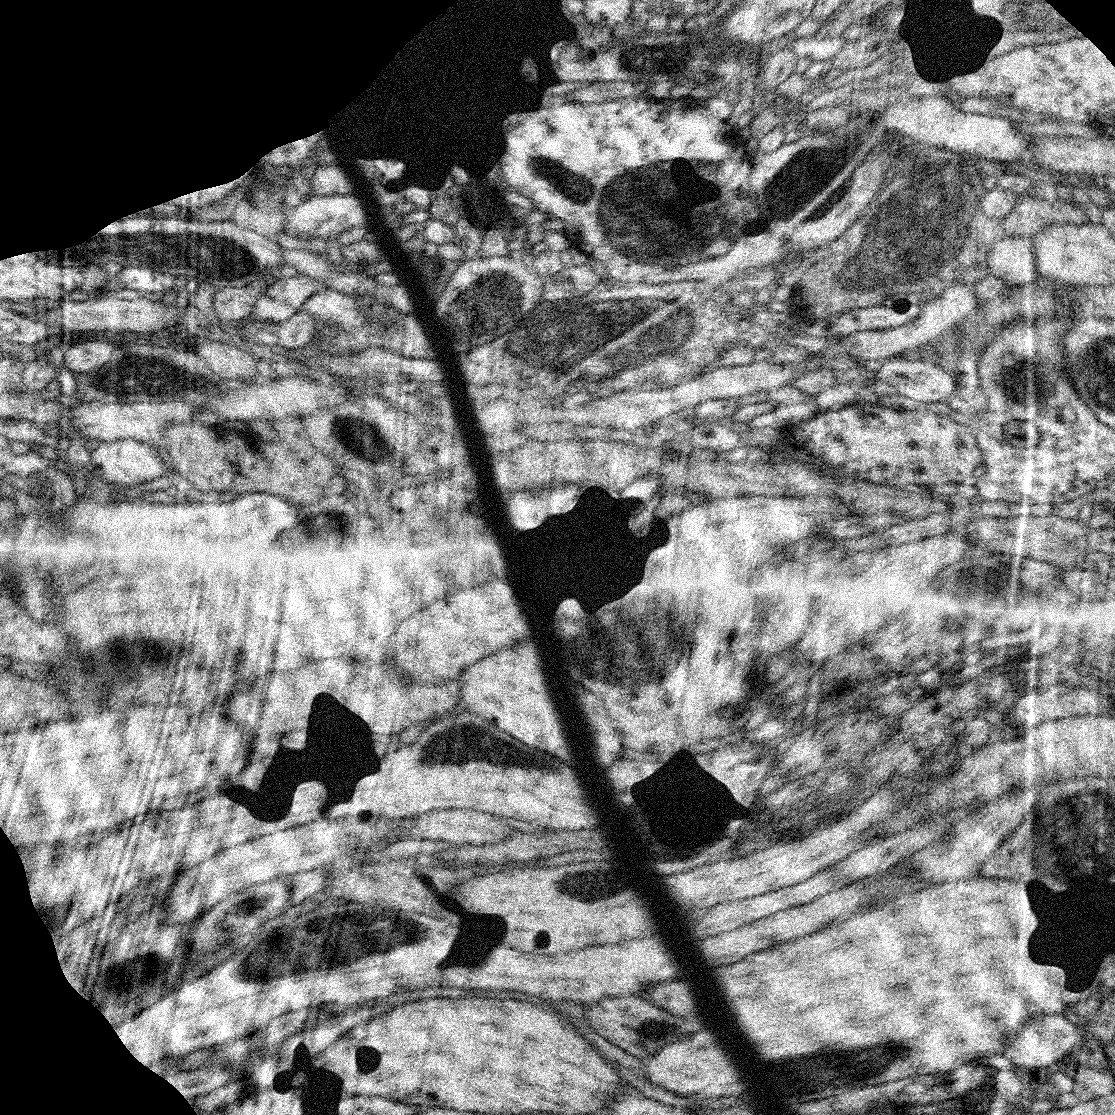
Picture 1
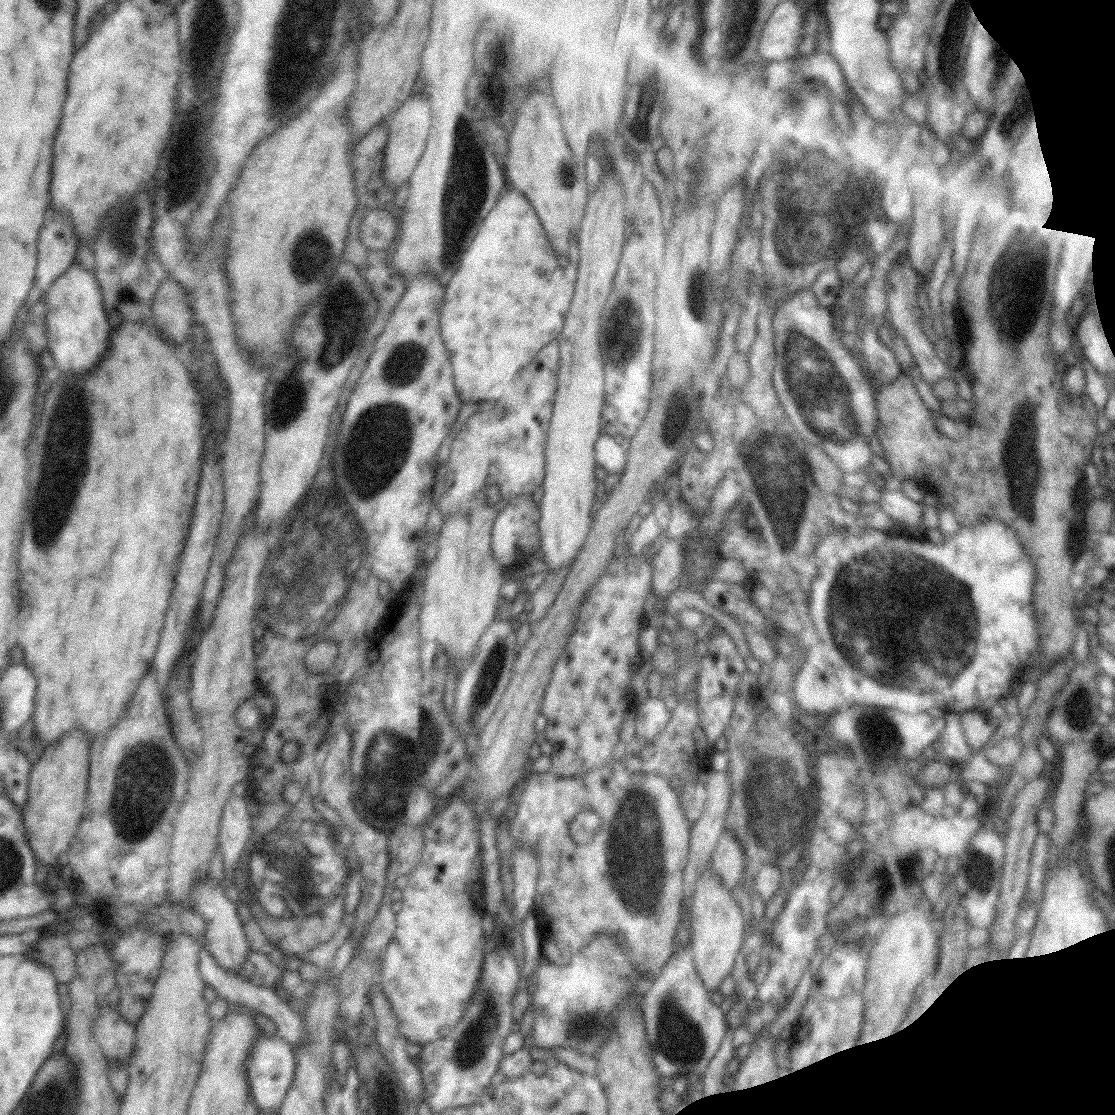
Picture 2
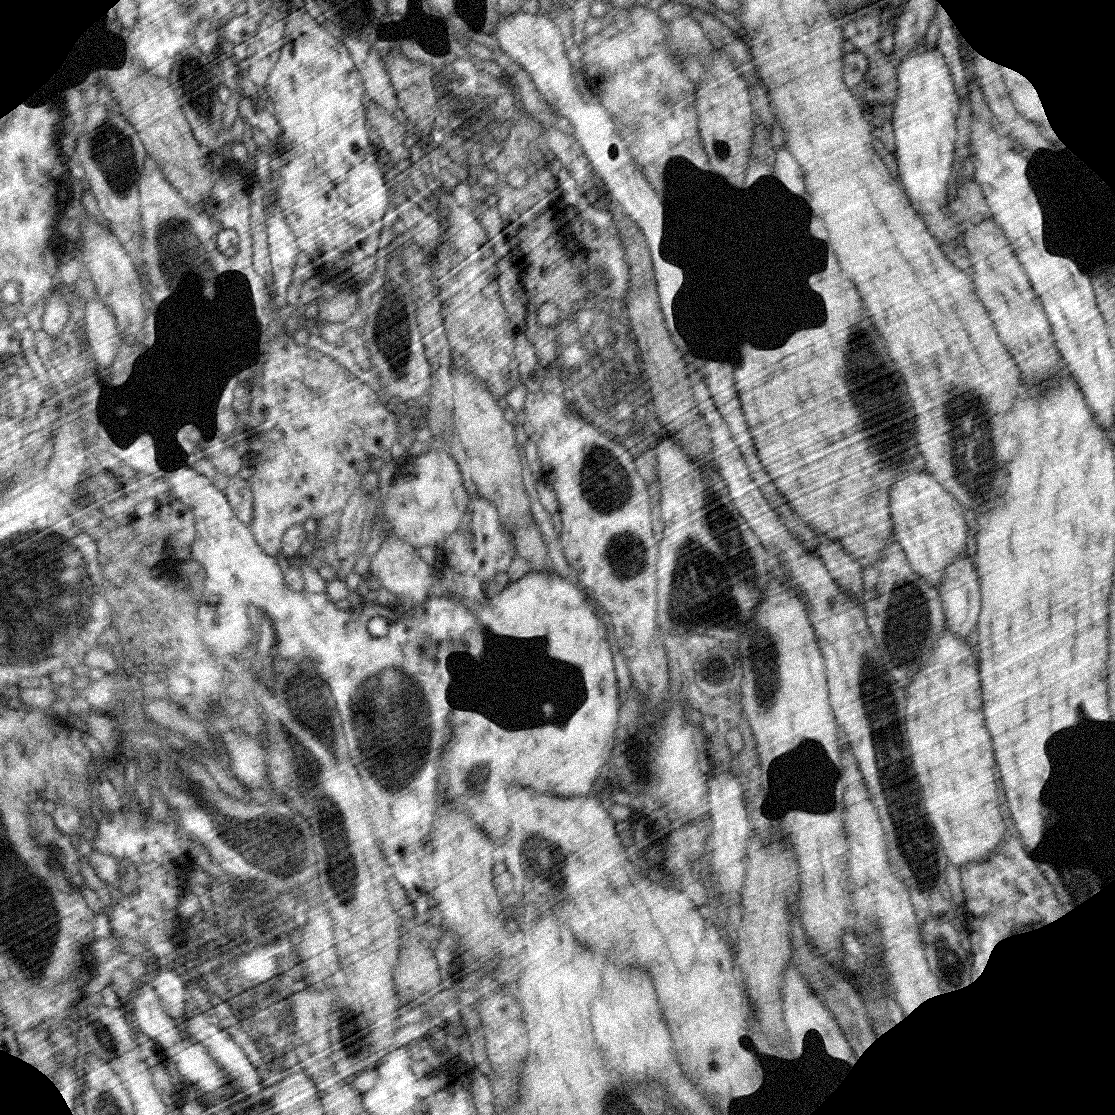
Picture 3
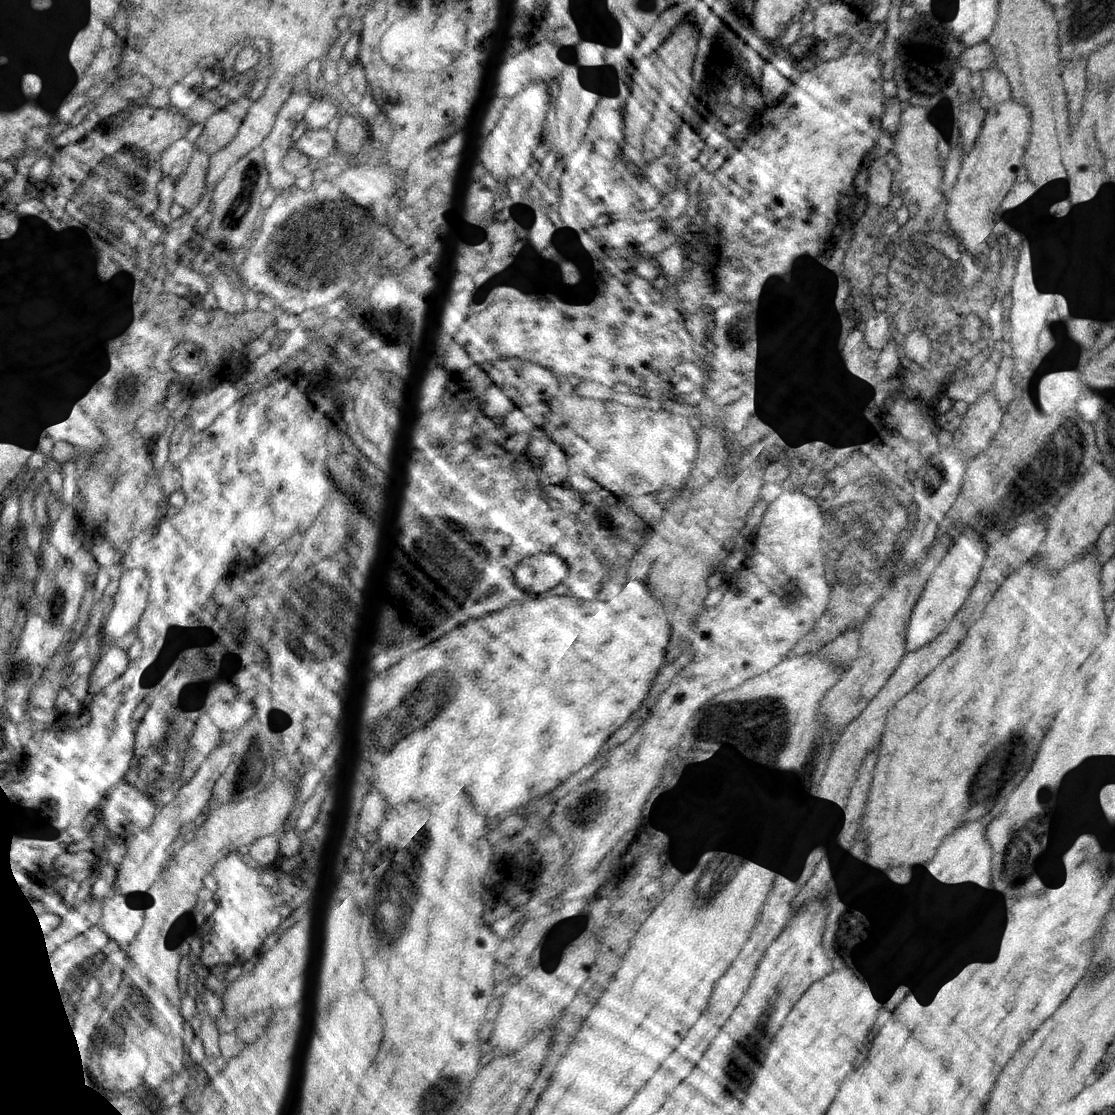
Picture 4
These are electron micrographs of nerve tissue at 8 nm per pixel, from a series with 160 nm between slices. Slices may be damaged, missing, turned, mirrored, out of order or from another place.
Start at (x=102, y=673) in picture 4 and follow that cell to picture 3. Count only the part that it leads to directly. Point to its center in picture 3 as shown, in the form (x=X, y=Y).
(x=171, y=988)

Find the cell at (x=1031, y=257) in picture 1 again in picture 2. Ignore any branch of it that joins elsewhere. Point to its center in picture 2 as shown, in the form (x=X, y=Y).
(x=726, y=863)

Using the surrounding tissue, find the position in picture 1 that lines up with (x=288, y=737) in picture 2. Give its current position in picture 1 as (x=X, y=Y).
(x=985, y=700)

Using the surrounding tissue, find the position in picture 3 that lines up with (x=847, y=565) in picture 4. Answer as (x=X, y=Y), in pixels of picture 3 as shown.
(x=619, y=416)

